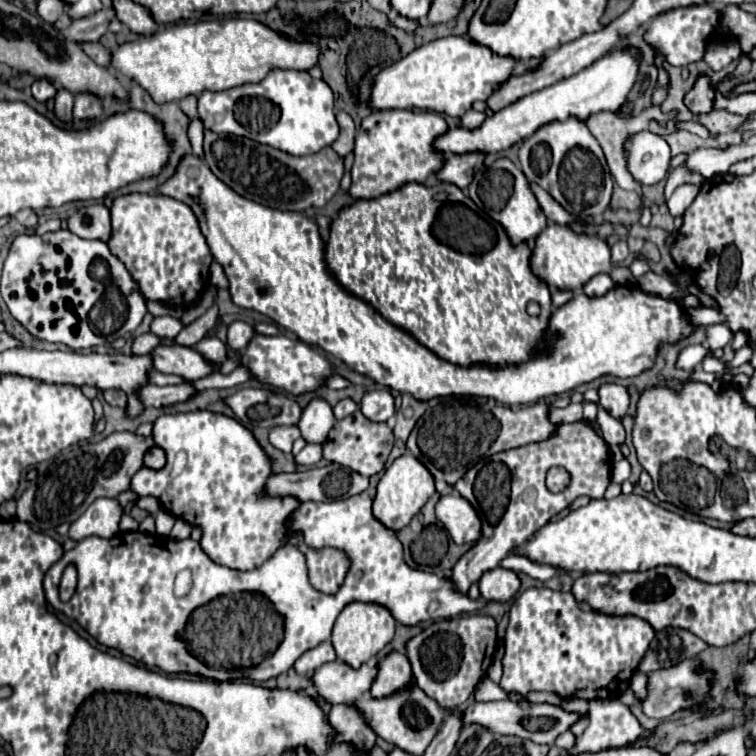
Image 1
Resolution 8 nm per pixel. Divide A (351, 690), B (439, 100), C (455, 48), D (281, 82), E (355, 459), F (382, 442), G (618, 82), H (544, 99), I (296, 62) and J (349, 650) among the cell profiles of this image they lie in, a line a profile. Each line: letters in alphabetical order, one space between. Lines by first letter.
A
B C
D
E F
G H
I
J

